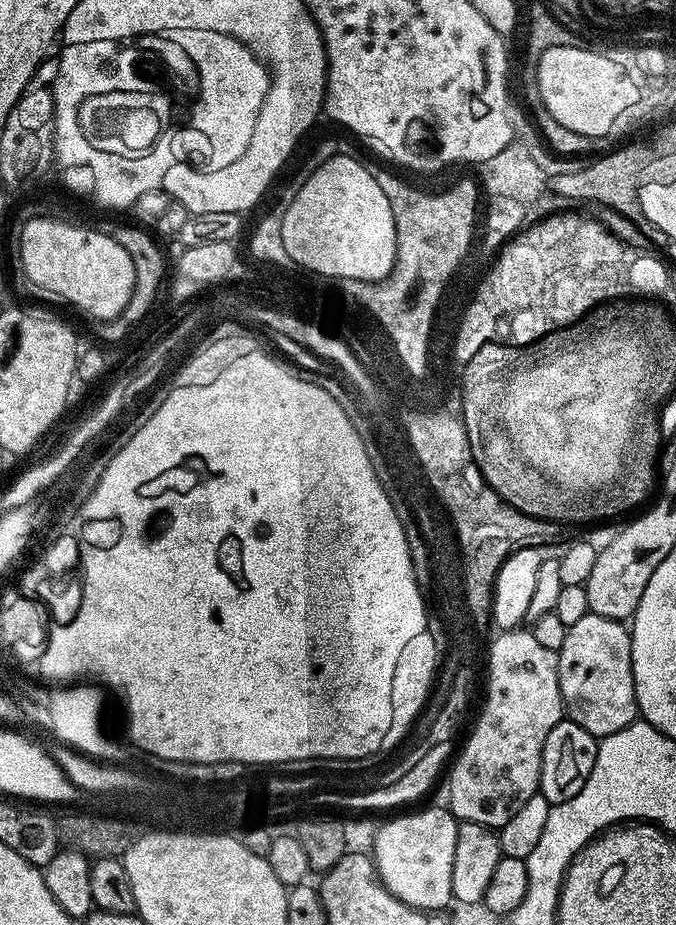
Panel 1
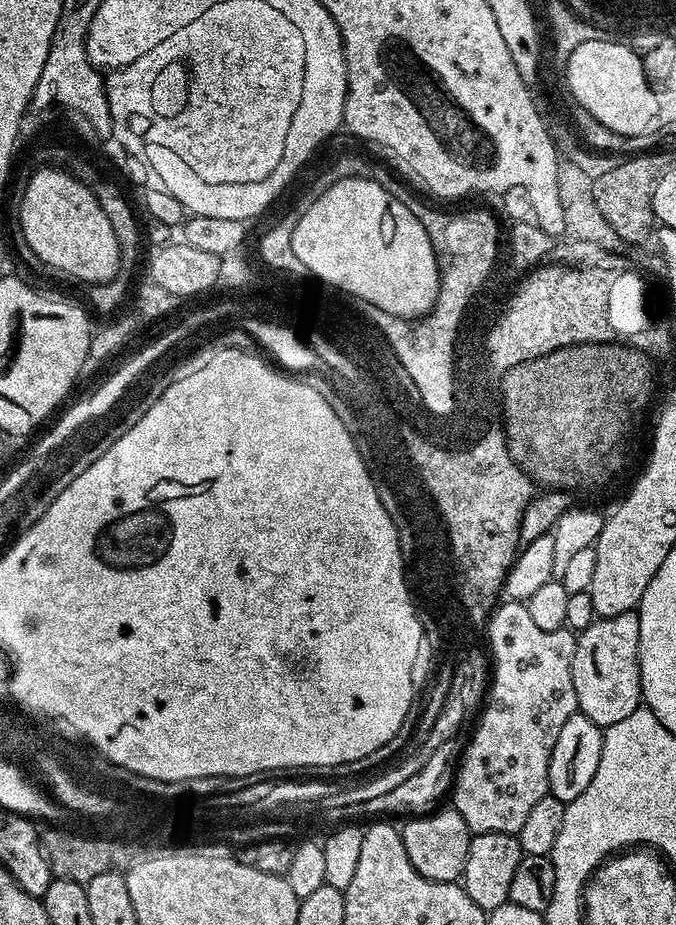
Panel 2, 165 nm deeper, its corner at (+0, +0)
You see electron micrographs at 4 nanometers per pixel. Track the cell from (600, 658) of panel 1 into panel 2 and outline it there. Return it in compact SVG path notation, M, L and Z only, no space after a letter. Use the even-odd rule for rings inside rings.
M631 611L593 620L591 626L583 629L577 635L572 673L574 674L574 694L576 695L577 709L586 718L590 718L590 722L598 725L601 730L614 726L614 722L622 722L622 718L634 714L634 710L641 707L642 704L639 615L635 611Z

